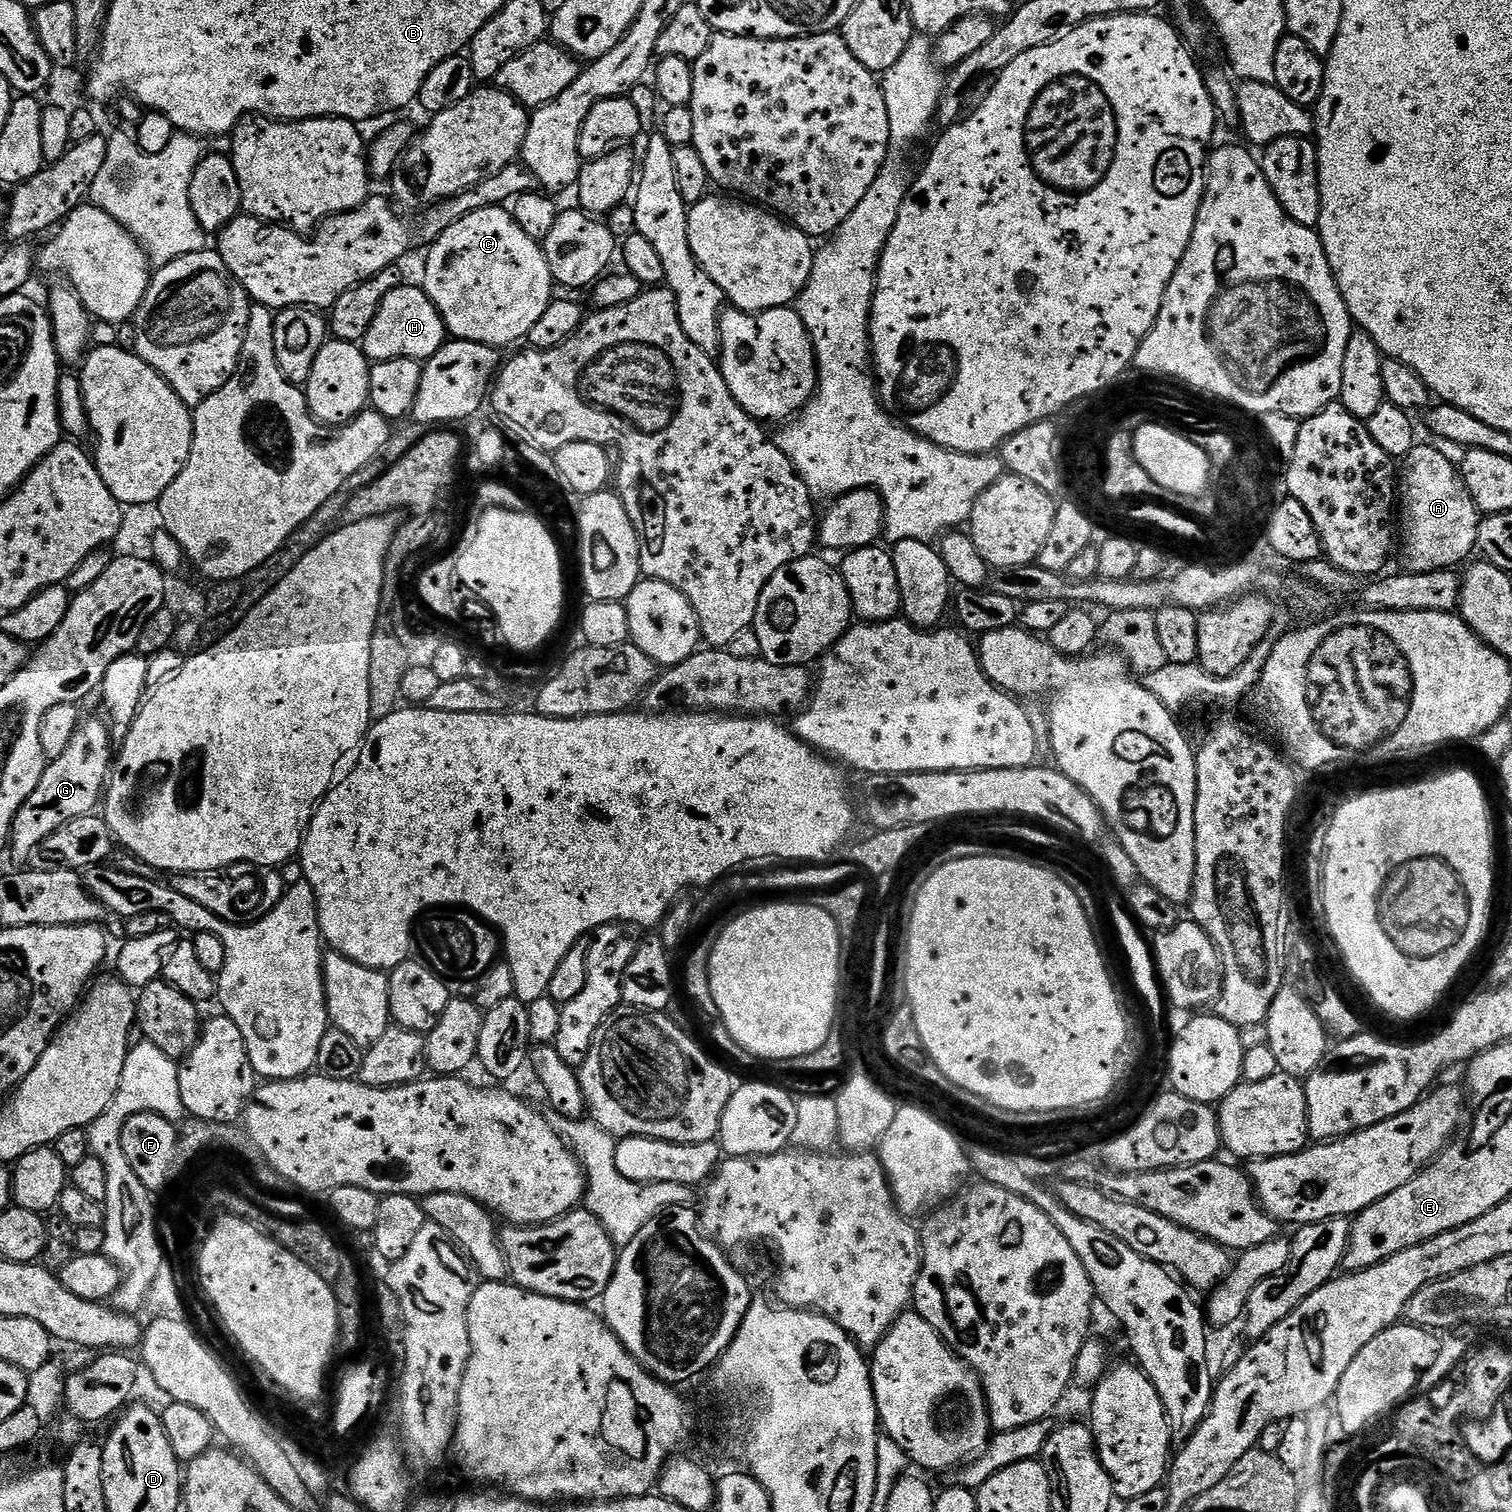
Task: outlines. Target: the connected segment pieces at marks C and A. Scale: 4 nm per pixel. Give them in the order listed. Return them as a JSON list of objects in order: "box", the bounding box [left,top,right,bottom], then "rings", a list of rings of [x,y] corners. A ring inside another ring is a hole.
[{"box":[422,207,554,350],"rings":[[[507,207],[466,214],[429,248],[422,287],[444,319],[449,337],[504,350],[515,340],[523,341],[553,301],[554,281],[543,247],[518,226]]]},{"box":[1400,443,1480,572],"rings":[[[1417,443],[1410,454],[1403,457],[1400,476],[1406,479],[1406,496],[1402,498],[1400,519],[1404,522],[1404,565],[1410,572],[1437,572],[1443,568],[1455,569],[1476,548],[1480,513],[1460,479],[1459,469],[1438,452],[1434,444]]]}]

